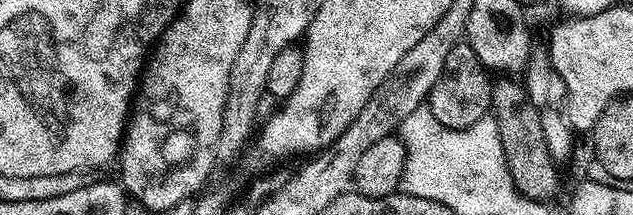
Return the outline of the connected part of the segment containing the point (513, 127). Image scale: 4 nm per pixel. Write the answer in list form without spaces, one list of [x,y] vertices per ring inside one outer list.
[[[497,78],[491,84],[491,115],[499,126],[499,142],[503,142],[503,150],[507,158],[507,166],[511,170],[512,180],[516,188],[524,196],[533,199],[550,199],[557,184],[557,167],[549,153],[545,142],[543,119],[537,114],[538,105],[527,103],[527,89],[524,83],[517,84],[513,78]]]

